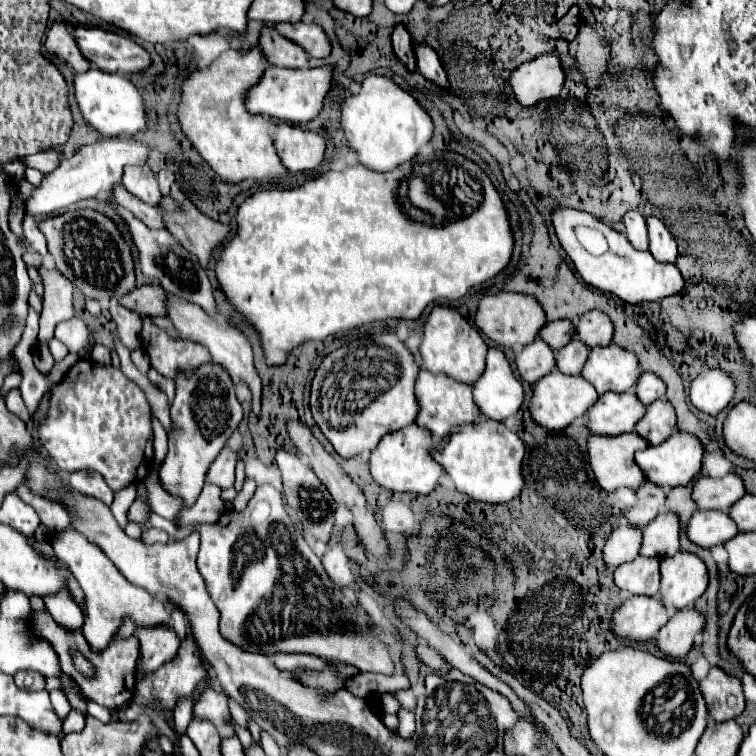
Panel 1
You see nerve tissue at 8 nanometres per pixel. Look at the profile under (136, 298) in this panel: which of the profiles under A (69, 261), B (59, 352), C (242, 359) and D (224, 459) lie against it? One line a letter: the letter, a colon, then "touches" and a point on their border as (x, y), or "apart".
A: touches (127, 293)
B: apart
C: touches (164, 304)
D: apart

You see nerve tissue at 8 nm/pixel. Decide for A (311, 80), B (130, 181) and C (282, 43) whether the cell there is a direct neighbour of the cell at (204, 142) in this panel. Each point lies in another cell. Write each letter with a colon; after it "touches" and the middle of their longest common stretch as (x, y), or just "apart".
A: touches (250, 90)
B: apart
C: touches (263, 55)

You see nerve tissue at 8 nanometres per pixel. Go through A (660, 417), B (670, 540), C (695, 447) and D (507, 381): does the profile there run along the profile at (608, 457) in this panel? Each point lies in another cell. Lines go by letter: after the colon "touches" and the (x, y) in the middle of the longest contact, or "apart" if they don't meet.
A: touches (643, 437)
B: apart
C: touches (638, 464)
D: apart

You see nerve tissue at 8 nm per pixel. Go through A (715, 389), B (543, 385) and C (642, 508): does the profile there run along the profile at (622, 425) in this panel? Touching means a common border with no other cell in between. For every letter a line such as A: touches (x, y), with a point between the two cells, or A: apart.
A: apart
B: touches (592, 404)
C: apart

